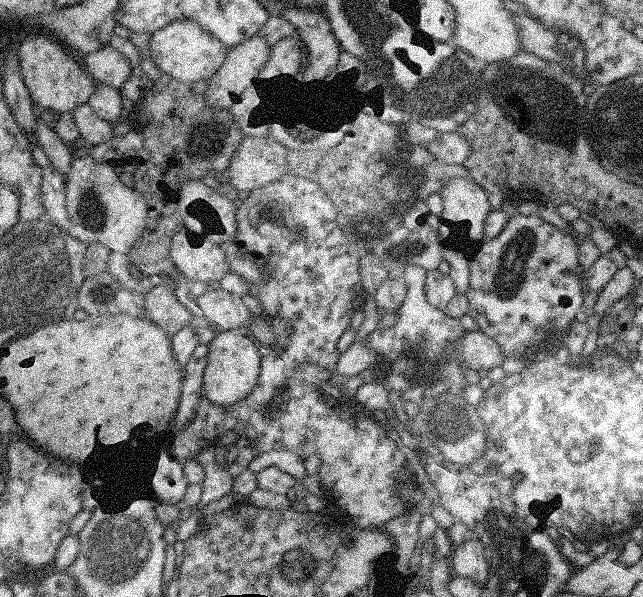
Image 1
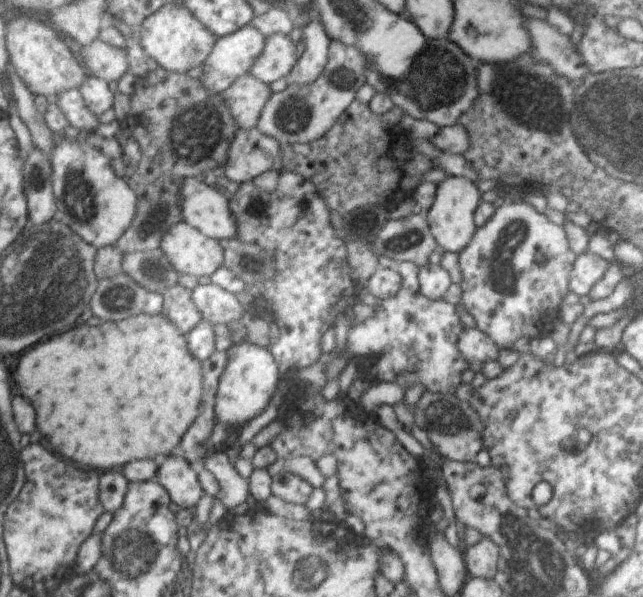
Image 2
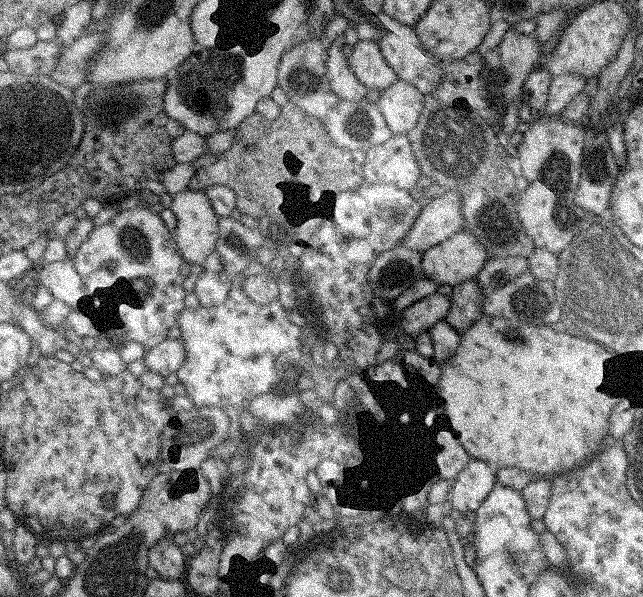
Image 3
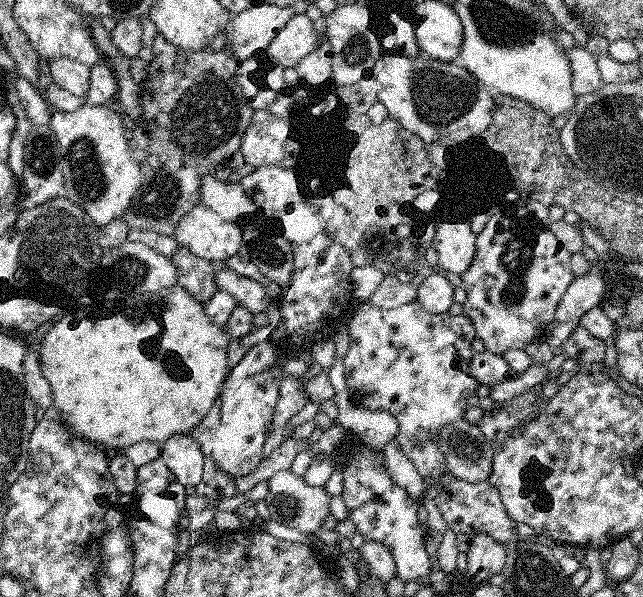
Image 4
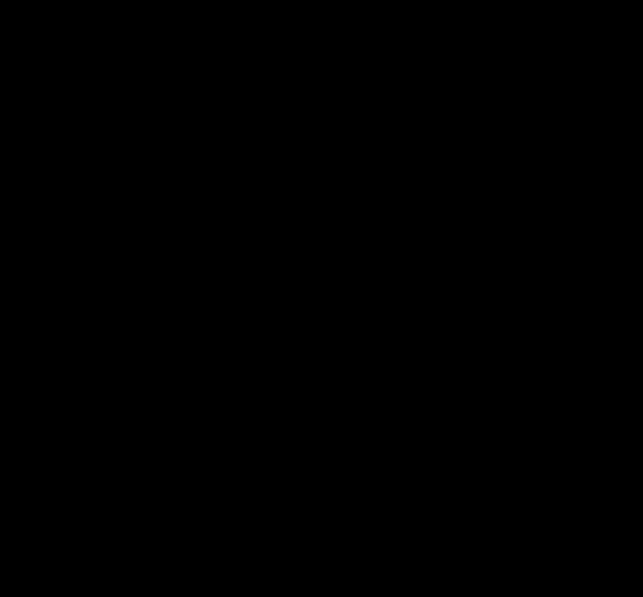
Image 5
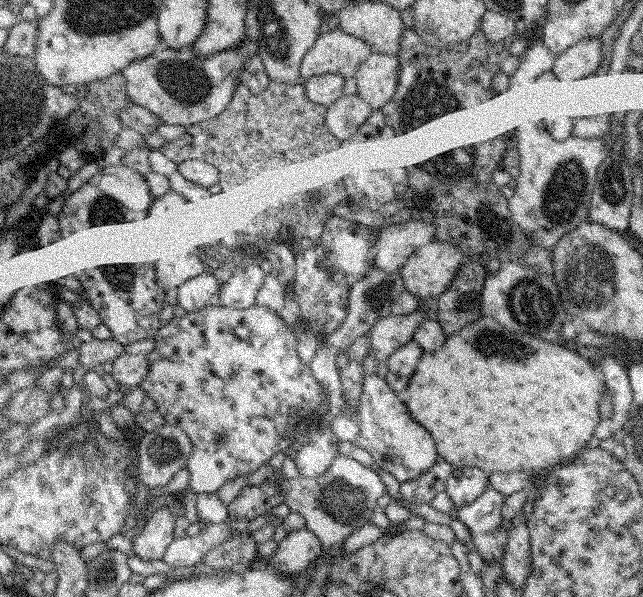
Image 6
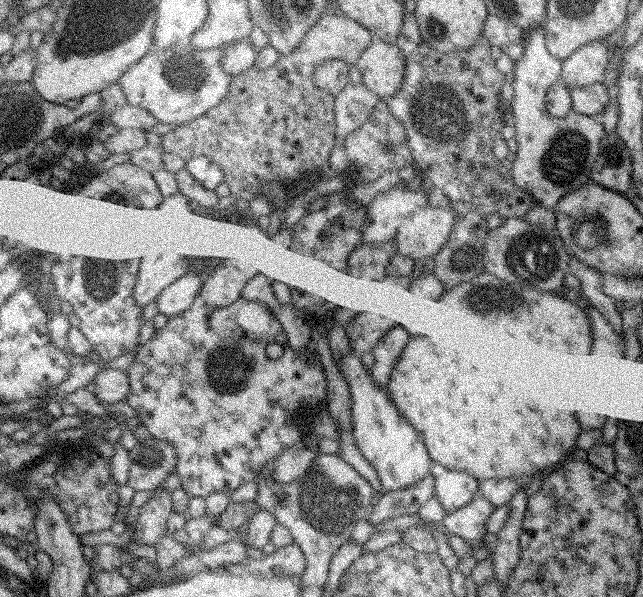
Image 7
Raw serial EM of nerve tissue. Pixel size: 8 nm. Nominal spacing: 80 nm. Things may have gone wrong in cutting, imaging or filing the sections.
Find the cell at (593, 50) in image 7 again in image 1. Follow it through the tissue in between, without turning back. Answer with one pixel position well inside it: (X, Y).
(93, 130)

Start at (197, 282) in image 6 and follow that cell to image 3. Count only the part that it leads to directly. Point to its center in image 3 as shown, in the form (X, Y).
(212, 289)

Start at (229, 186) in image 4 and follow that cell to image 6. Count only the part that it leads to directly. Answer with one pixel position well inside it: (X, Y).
(394, 245)

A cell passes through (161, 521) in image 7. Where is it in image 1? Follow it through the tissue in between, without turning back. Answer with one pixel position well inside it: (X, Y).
(466, 561)

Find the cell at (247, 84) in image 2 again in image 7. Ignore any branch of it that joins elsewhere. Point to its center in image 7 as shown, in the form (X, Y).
(383, 66)

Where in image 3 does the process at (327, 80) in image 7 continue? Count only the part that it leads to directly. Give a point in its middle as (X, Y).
(346, 85)

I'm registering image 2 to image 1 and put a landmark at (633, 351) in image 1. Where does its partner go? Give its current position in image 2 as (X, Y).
(621, 344)

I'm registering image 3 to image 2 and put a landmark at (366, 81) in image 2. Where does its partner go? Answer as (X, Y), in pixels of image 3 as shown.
(285, 89)

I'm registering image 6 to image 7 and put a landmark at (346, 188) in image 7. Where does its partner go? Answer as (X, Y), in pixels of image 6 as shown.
(345, 220)

